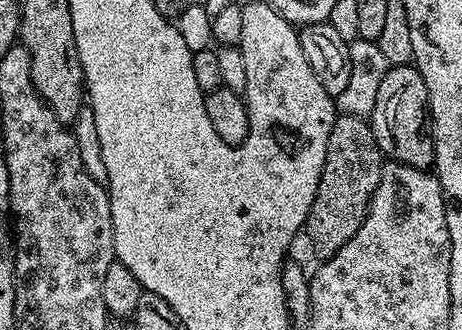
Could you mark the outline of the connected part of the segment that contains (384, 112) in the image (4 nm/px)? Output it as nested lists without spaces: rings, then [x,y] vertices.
[[[413,63],[390,66],[380,81],[375,108],[368,117],[383,157],[396,164],[429,169],[434,163],[434,135],[430,133],[428,86]]]

